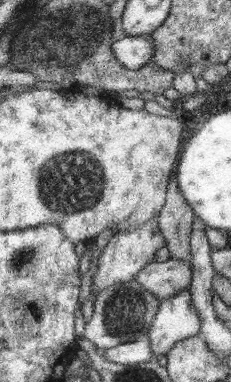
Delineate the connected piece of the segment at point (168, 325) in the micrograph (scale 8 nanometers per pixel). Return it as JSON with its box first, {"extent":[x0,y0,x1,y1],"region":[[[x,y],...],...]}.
{"extent":[148,290,201,355],"region":[[[183,290],[163,300],[154,315],[153,325],[148,331],[152,354],[166,355],[175,343],[200,335],[201,314],[194,307],[190,291]]]}

